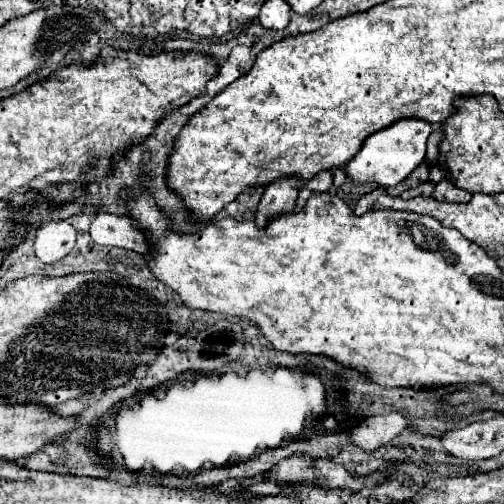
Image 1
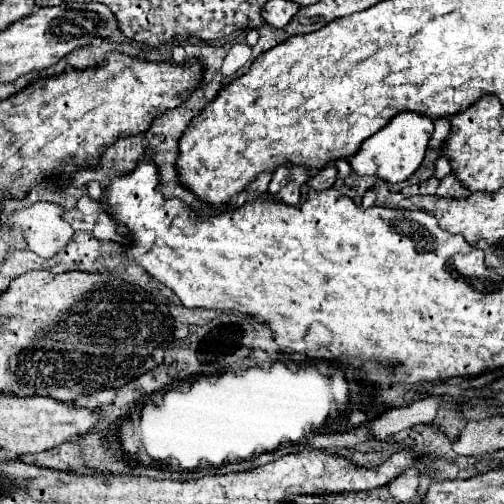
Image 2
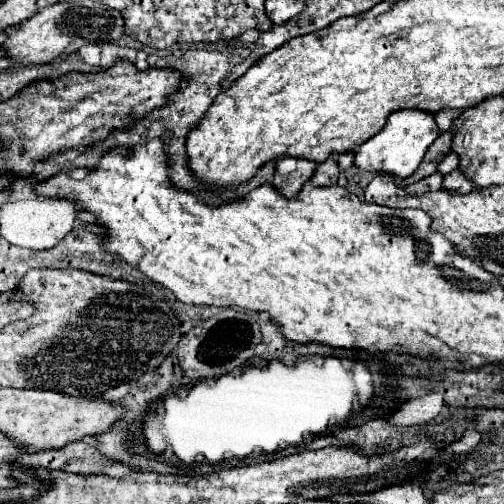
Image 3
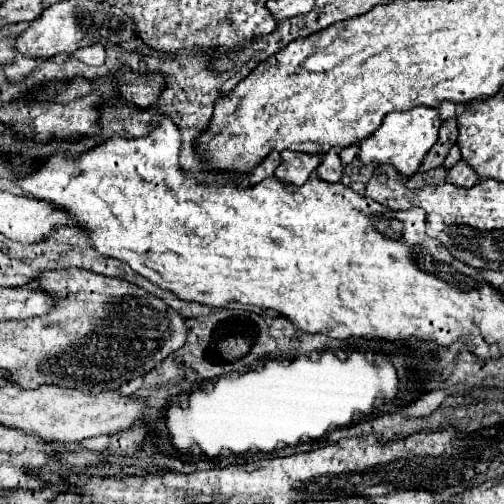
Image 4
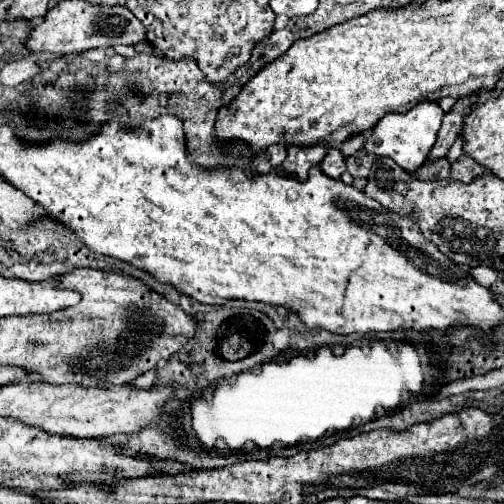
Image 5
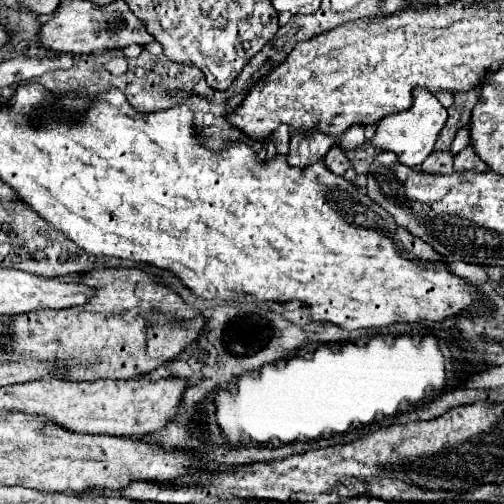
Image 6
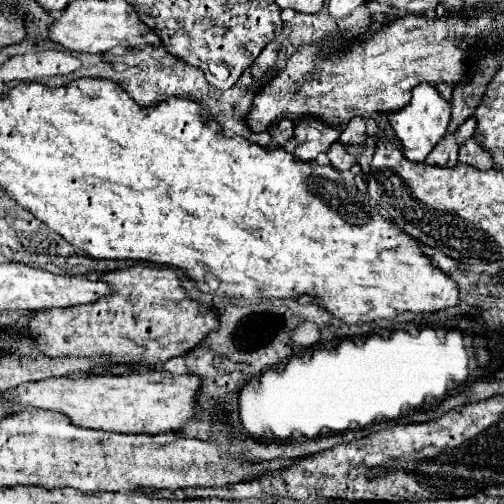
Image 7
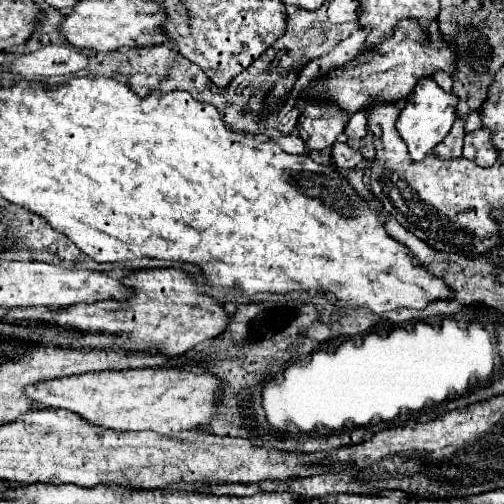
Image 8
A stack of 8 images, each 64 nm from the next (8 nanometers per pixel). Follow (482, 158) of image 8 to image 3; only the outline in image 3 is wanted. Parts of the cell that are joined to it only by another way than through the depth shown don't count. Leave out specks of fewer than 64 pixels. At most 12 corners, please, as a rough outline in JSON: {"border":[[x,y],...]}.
{"border":[[458,168],[444,176],[446,190],[468,194],[476,186]]}

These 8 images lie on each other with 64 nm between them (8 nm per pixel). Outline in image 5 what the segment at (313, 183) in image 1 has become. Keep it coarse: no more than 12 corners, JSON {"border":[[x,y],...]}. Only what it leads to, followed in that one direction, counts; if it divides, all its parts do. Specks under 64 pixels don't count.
{"border":[[330,148],[320,168],[332,178],[346,172],[346,160],[338,148]]}

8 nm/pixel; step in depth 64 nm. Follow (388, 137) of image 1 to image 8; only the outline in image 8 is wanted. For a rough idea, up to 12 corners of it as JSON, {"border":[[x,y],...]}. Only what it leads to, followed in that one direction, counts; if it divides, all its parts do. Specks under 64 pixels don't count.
{"border":[[422,78],[396,130],[422,160],[448,136],[456,94]]}

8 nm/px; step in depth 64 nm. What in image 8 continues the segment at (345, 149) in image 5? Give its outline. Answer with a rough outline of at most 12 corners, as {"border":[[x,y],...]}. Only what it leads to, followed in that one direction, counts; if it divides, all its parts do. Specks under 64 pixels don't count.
{"border":[[352,114],[344,128],[348,138],[366,136],[366,114]]}

